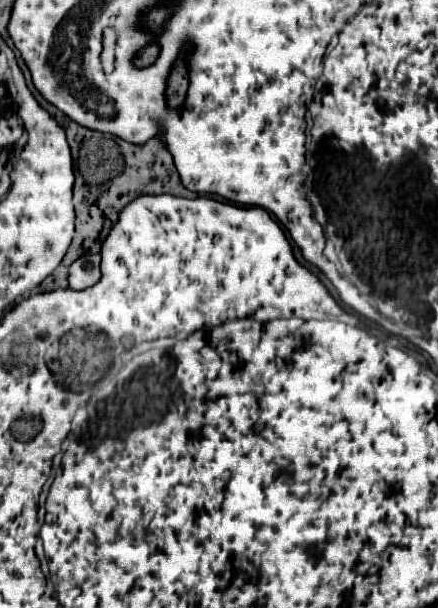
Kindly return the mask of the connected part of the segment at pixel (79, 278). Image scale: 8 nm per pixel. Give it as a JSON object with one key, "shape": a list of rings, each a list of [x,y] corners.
{"shape":[[[84,254],[68,268],[68,286],[72,290],[84,290],[100,278],[100,254]]]}

